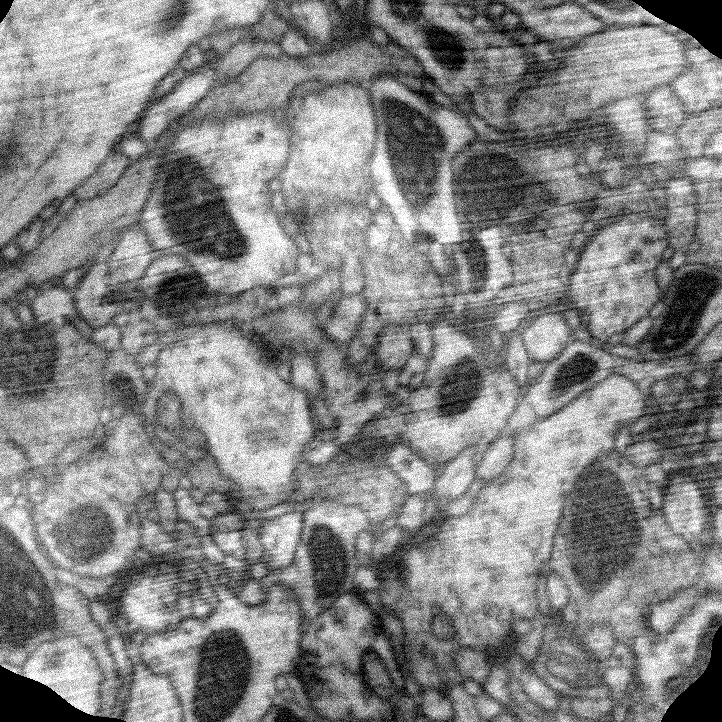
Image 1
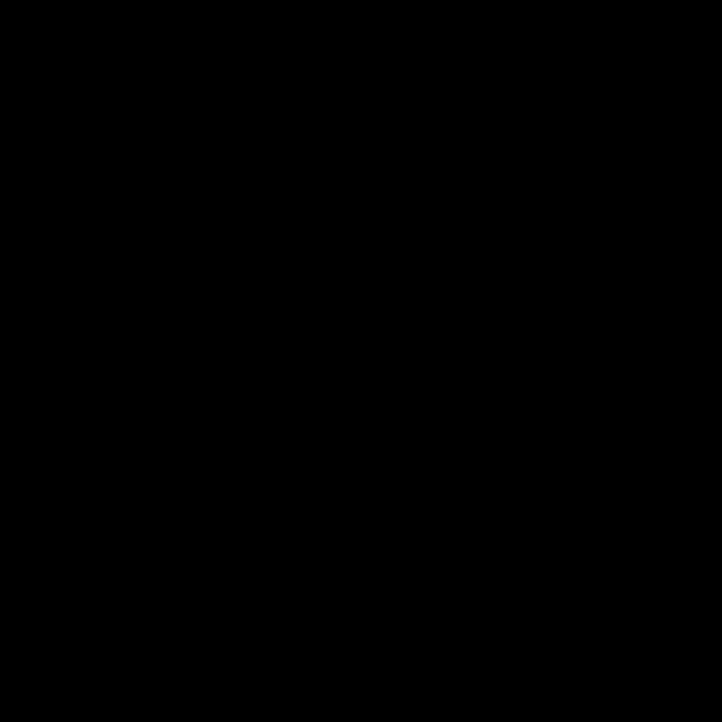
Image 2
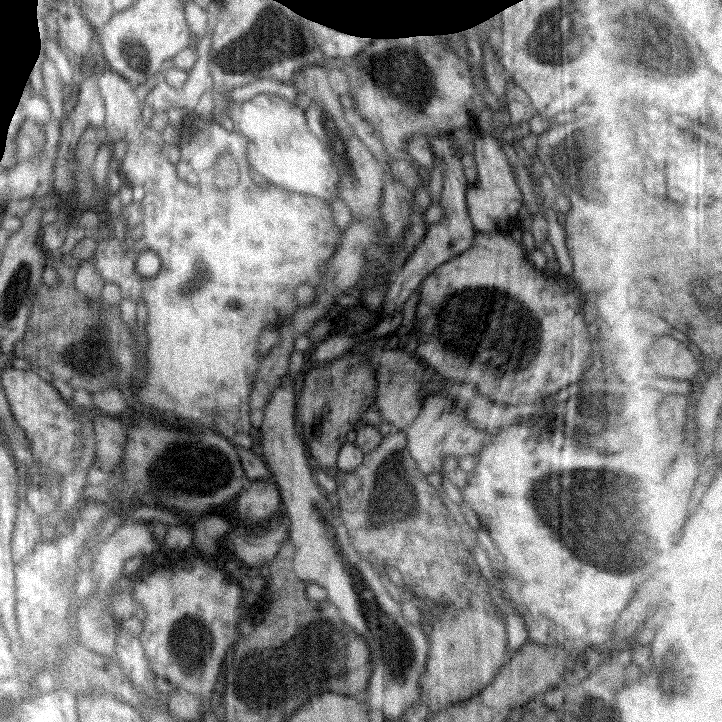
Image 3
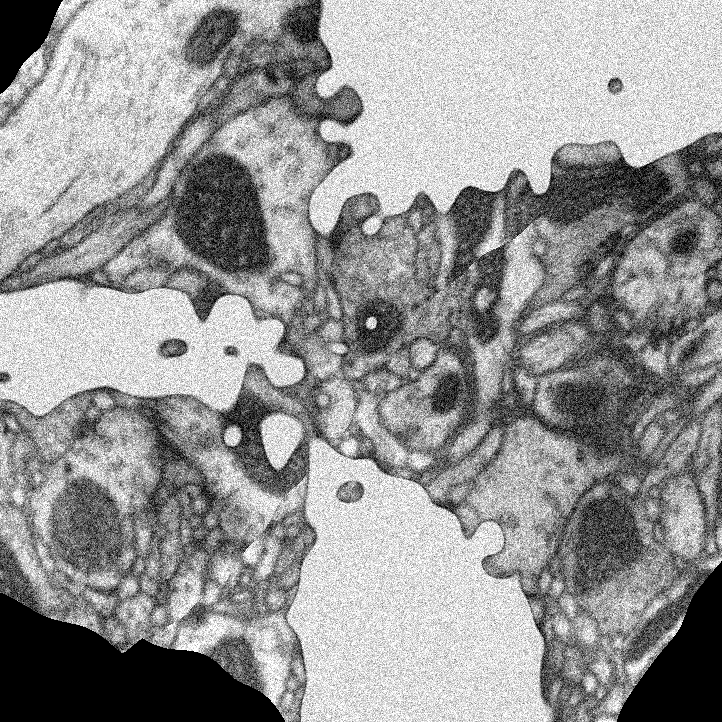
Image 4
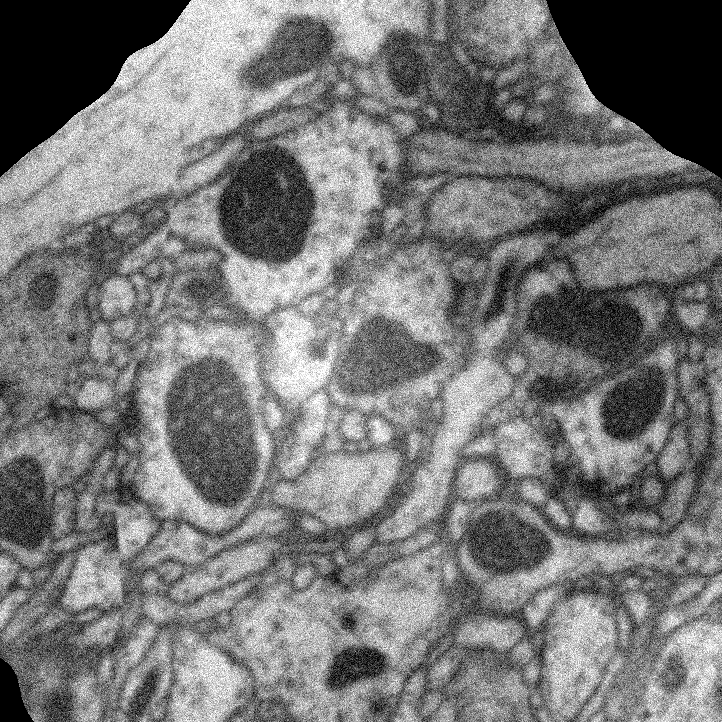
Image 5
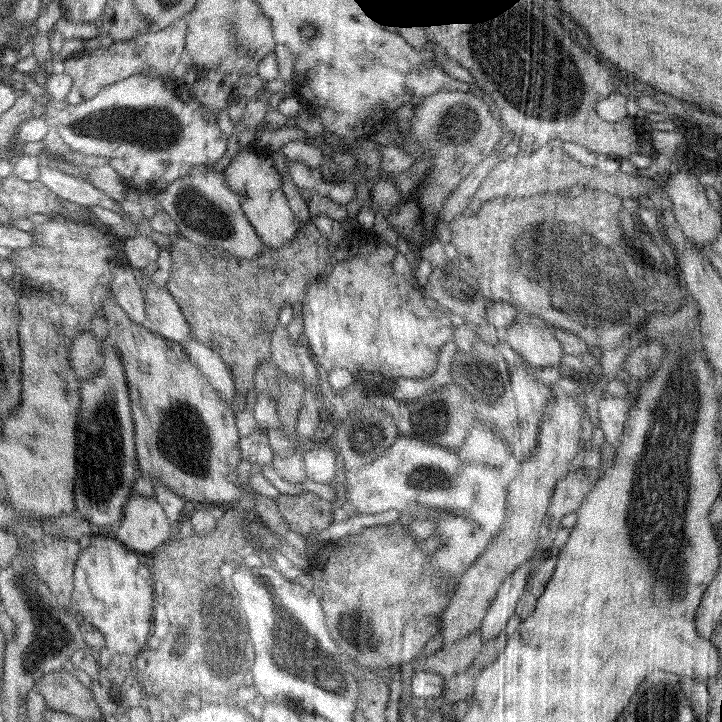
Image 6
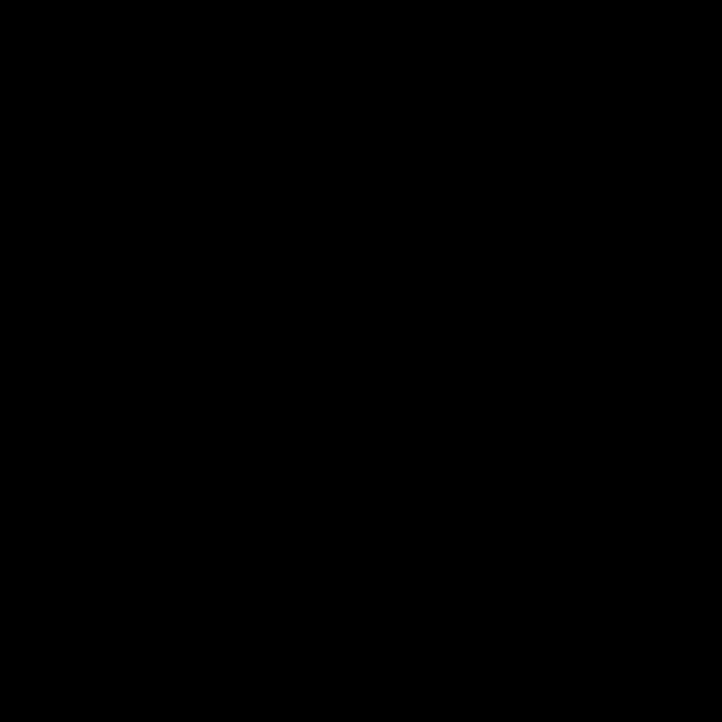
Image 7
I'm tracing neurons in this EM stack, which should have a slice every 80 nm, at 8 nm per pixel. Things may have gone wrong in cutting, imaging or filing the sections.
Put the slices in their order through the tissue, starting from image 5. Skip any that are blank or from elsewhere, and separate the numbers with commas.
5, 3, 4, 1, 6

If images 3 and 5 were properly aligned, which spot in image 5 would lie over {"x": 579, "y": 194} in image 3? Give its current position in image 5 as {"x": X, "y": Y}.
{"x": 45, "y": 492}

